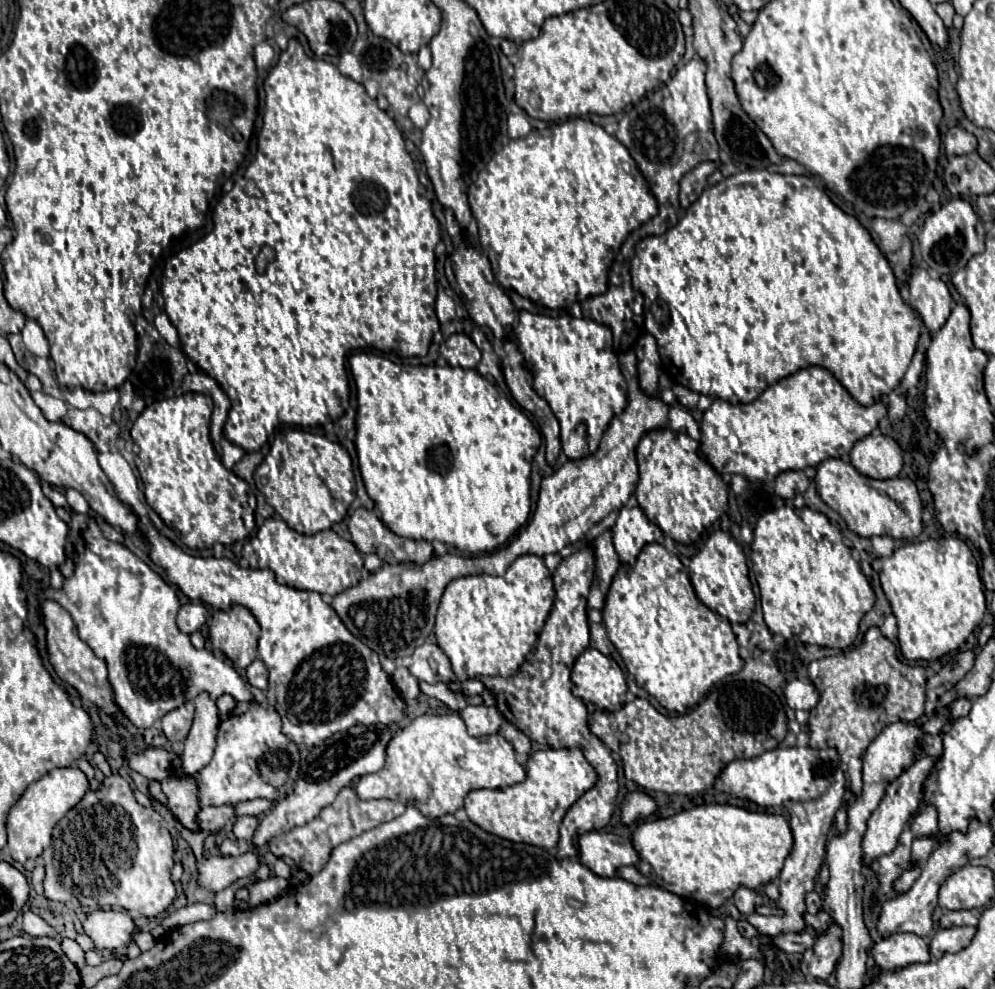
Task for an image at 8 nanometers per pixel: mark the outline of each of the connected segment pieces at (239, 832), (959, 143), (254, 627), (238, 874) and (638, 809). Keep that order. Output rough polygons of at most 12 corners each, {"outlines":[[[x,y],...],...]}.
{"outlines":[[[252,815],[236,819],[232,831],[236,839],[248,841],[258,827]],[[952,127],[944,139],[946,155],[966,155],[978,145],[962,127]],[[246,607],[216,611],[214,647],[236,667],[256,659],[260,625]],[[254,851],[200,859],[196,883],[212,893],[256,873]],[[630,793],[622,805],[622,823],[658,811],[646,793]]]}

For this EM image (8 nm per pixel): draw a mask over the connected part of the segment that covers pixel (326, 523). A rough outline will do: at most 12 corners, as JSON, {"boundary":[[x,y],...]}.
{"boundary":[[298,428],[254,471],[266,503],[304,535],[356,497],[343,445]]}

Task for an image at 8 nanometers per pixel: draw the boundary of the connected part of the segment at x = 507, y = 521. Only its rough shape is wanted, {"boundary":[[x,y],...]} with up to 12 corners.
{"boundary":[[348,363],[386,527],[470,553],[542,441],[476,369]]}

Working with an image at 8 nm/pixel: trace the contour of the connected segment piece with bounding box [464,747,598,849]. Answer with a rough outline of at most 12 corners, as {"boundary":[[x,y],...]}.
{"boundary":[[540,749],[526,779],[476,789],[468,819],[552,849],[576,799],[596,783],[580,749]]}

